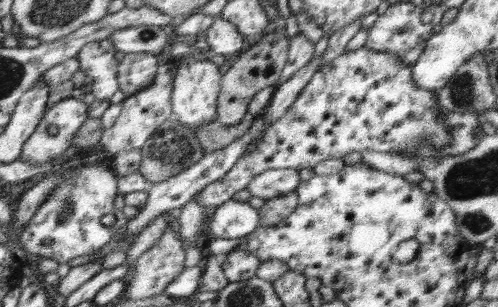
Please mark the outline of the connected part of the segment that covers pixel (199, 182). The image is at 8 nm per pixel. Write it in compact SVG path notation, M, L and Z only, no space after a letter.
M264 113L254 117L254 122L252 122L250 130L248 130L240 140L228 144L228 146L222 148L222 150L214 152L206 151L196 164L193 164L190 168L186 168L186 170L182 170L182 172L178 174L174 174L174 176L170 178L166 178L166 180L162 180L162 182L148 182L139 170L128 174L127 176L120 176L119 193L121 197L134 191L144 191L148 194L147 202L142 208L139 208L139 212L134 218L127 221L126 226L118 234L120 239L124 236L134 236L134 234L139 234L142 229L145 229L146 226L148 226L156 217L159 217L160 214L166 213L172 208L180 209L184 207L192 196L198 194L200 190L207 187L211 182L224 176L224 174L226 174L244 155L244 151L248 149L248 143L250 143L258 133L262 133L262 125L264 125Z

